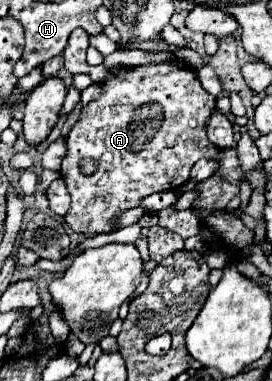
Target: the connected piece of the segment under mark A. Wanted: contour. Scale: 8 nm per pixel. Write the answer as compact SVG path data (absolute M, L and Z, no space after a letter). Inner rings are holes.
M182 62L172 64L172 66L150 66L150 68L136 66L118 78L112 76L108 82L104 82L104 86L106 86L104 94L82 108L80 120L72 126L70 134L66 136L68 152L62 158L60 176L66 182L68 192L72 196L72 206L64 218L74 232L100 234L100 232L114 230L112 222L110 222L114 214L138 206L138 200L142 200L148 194L166 192L166 190L174 190L174 188L182 186L184 182L188 182L190 168L200 158L216 160L218 162L216 174L220 178L224 178L226 182L242 180L244 172L238 164L240 158L238 158L236 148L220 148L206 138L204 122L206 122L206 116L210 116L212 108L216 106L216 98L202 88L202 84L192 68L184 66ZM86 158L92 158L98 162L94 176L82 174L80 162L84 162ZM82 180L88 180L86 196L84 196Z

